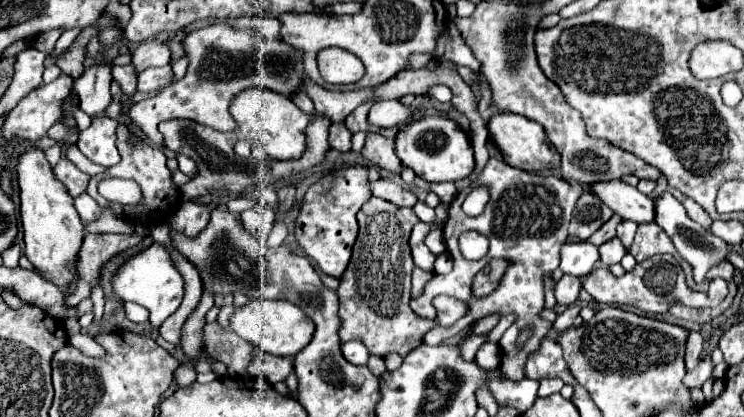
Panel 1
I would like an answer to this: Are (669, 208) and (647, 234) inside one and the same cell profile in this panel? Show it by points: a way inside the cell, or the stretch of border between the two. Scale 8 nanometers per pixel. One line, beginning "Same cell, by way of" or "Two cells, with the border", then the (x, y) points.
Two cells, with the border (655, 222), (668, 235), (669, 240), (672, 240), (676, 251), (691, 266), (693, 273)

